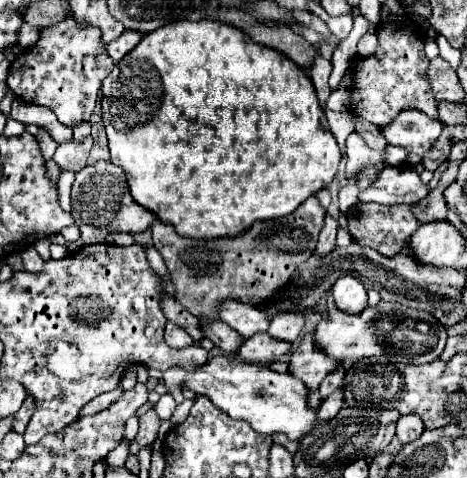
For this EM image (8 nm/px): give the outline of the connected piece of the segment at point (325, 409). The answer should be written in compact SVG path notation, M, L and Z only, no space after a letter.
M337 390L335 394L331 394L329 398L323 400L321 410L319 410L319 420L323 422L323 420L333 418L341 410L341 406L343 406L343 390Z

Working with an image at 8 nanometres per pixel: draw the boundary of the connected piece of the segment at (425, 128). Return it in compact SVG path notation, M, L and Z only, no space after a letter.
M405 110L393 120L393 124L383 128L383 136L387 144L403 146L411 154L425 156L439 138L441 130L443 124L439 120L417 110Z

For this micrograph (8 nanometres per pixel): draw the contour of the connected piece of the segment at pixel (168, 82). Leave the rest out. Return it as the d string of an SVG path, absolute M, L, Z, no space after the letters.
M203 18L199 22L173 22L173 26L161 26L161 30L153 30L153 34L145 34L141 42L123 56L113 72L103 80L103 126L109 138L111 162L125 170L131 196L141 206L149 208L157 214L161 222L169 222L175 226L177 234L189 238L219 238L219 236L235 236L249 228L255 220L281 218L291 214L305 198L313 196L321 188L329 186L337 166L341 162L341 150L335 136L329 130L325 112L321 110L315 94L315 86L295 62L289 62L285 54L277 54L277 50L267 50L267 46L257 46L257 42L249 42L241 30L229 26L221 20Z

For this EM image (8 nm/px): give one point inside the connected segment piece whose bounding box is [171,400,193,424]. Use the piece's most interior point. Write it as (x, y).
(180, 414)

